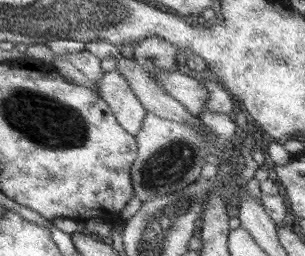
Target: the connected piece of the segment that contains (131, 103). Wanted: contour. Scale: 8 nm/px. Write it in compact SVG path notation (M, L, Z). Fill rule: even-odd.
M114 69L94 82L98 86L100 97L110 106L118 124L130 135L136 136L143 126L146 109L132 91L124 75Z

